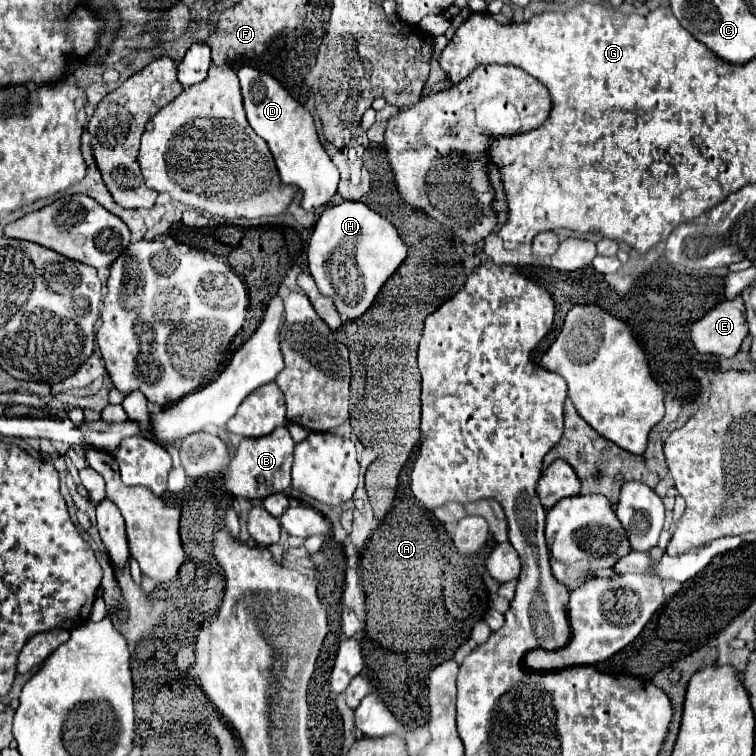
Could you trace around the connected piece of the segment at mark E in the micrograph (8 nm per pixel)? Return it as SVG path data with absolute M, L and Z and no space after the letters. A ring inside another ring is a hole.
M740 295L714 305L690 327L692 343L700 353L714 353L724 357L736 355L746 335L746 309Z

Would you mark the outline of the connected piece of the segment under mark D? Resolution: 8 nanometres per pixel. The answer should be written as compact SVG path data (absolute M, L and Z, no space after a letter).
M242 65L236 75L240 79L248 123L256 135L268 143L282 183L298 185L302 189L302 207L306 211L318 211L334 197L340 177L338 169L318 141L312 115L268 73Z

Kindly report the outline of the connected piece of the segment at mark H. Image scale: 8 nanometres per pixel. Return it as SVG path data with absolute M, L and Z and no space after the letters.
M344 201L324 209L308 247L308 269L320 291L336 303L342 319L360 317L404 259L406 245L396 227L358 201Z

